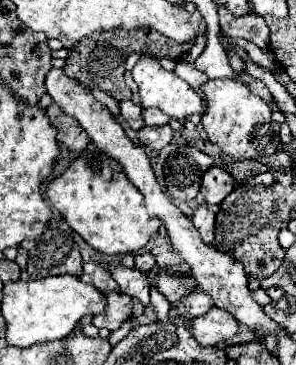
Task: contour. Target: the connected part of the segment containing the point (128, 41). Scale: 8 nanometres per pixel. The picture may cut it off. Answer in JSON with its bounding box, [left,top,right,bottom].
[64,28,194,102]

